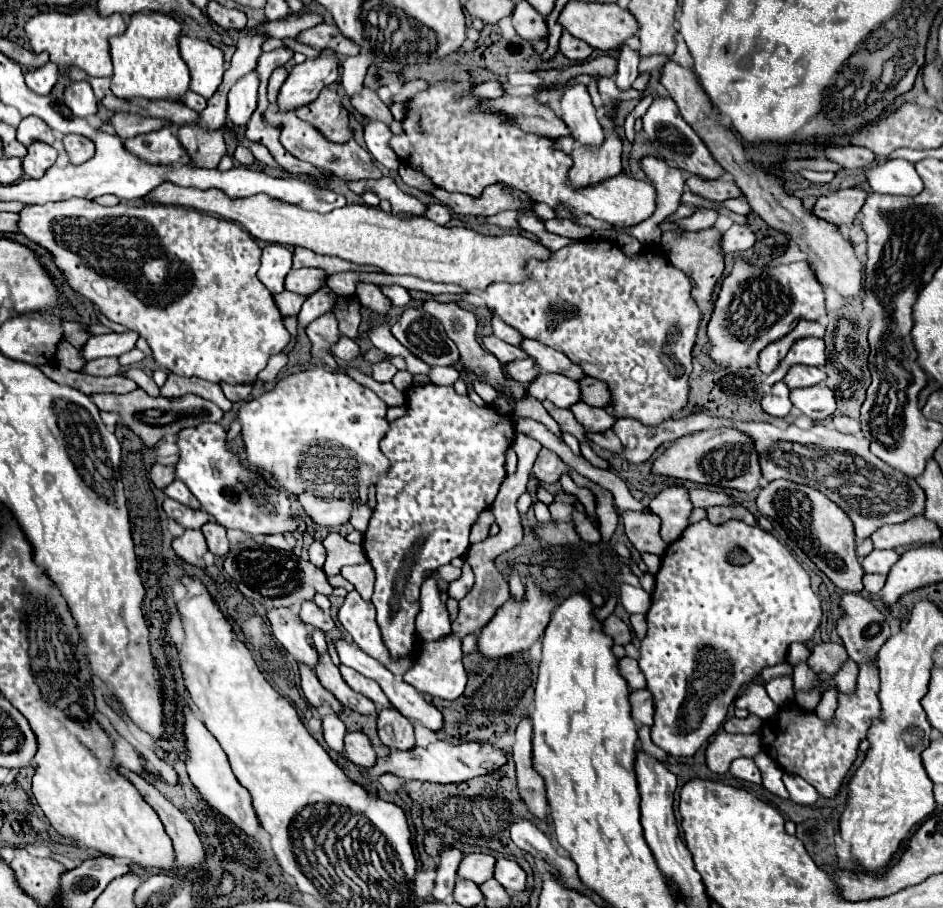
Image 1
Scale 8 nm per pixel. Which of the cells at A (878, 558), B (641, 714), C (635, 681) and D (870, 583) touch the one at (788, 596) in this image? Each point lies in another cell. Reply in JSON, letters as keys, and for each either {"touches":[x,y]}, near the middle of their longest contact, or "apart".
{"A":"apart","B":{"touches":[654,705]},"C":{"touches":[642,673]},"D":"apart"}

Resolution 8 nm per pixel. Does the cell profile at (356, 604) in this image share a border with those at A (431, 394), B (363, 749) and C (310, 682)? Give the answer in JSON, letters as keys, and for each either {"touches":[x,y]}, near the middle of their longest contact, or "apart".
{"A":{"touches":[382,638]},"B":"apart","C":"apart"}

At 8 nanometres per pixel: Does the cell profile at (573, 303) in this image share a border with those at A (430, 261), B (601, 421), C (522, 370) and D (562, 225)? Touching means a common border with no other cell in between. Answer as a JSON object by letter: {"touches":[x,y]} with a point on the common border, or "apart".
{"A":{"touches":[514,282]},"B":{"touches":[611,414]},"C":"apart","D":{"touches":[583,238]}}

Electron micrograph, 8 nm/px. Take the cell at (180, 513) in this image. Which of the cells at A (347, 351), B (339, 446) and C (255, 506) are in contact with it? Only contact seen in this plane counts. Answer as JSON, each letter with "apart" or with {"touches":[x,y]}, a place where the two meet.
{"A":"apart","B":"apart","C":{"touches":[207,512]}}

